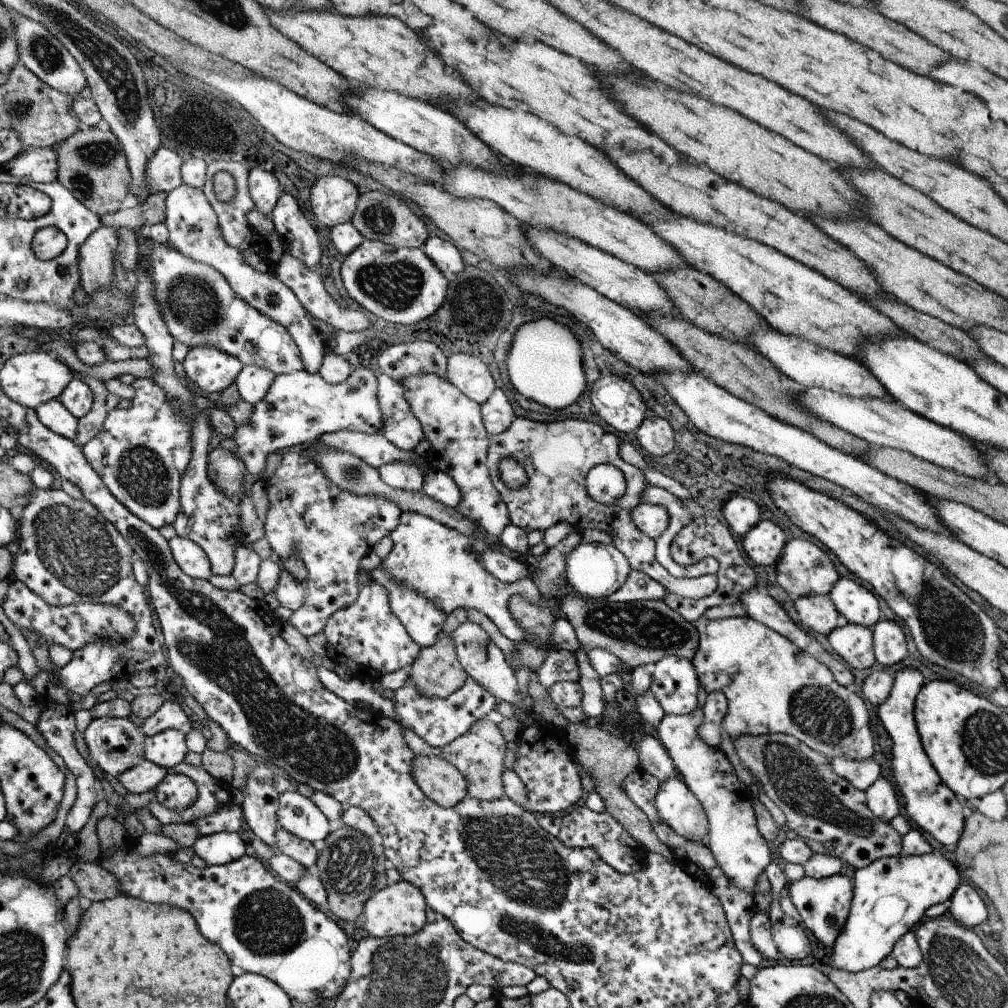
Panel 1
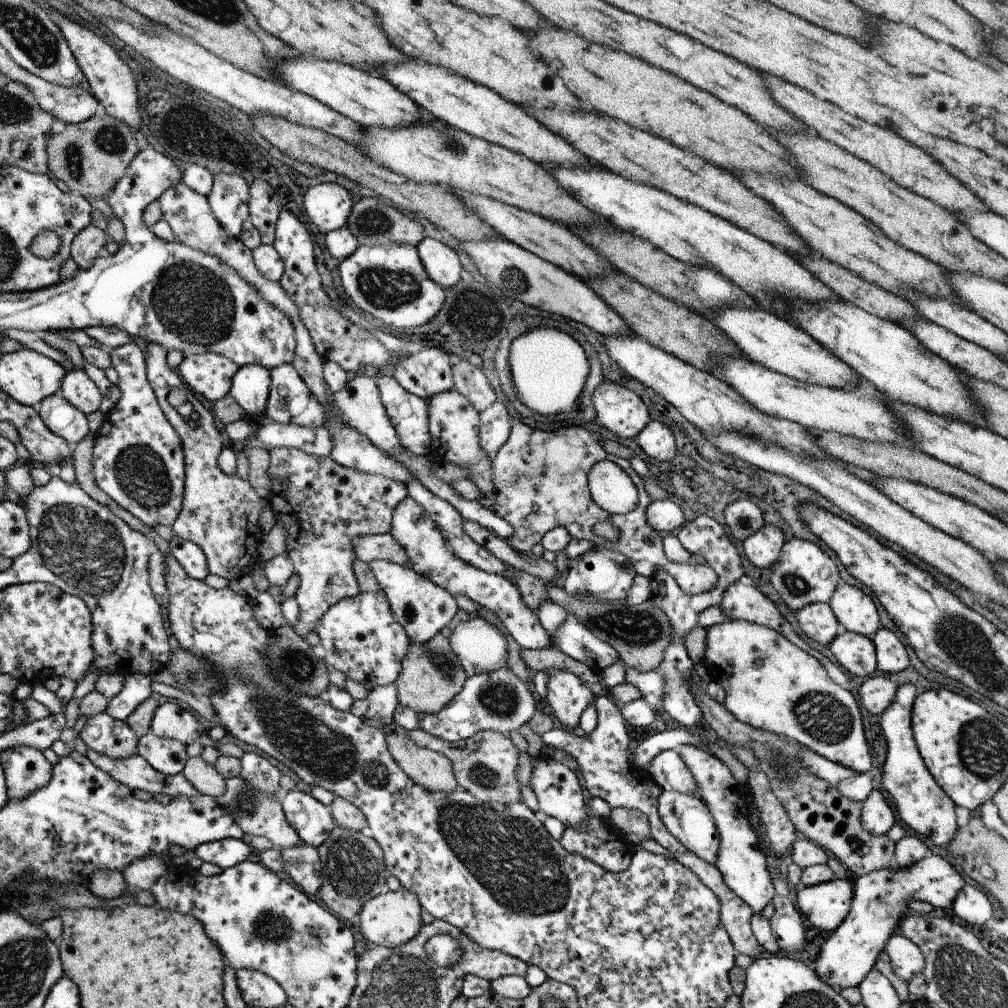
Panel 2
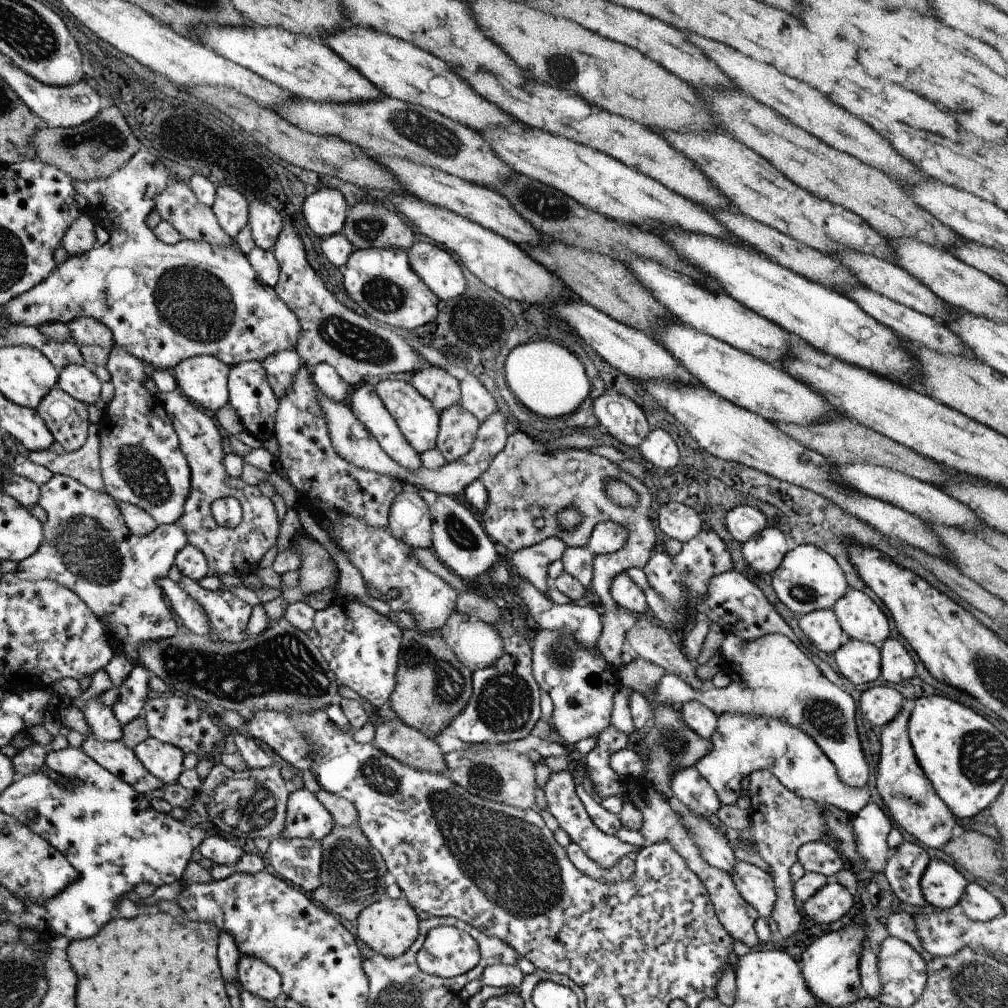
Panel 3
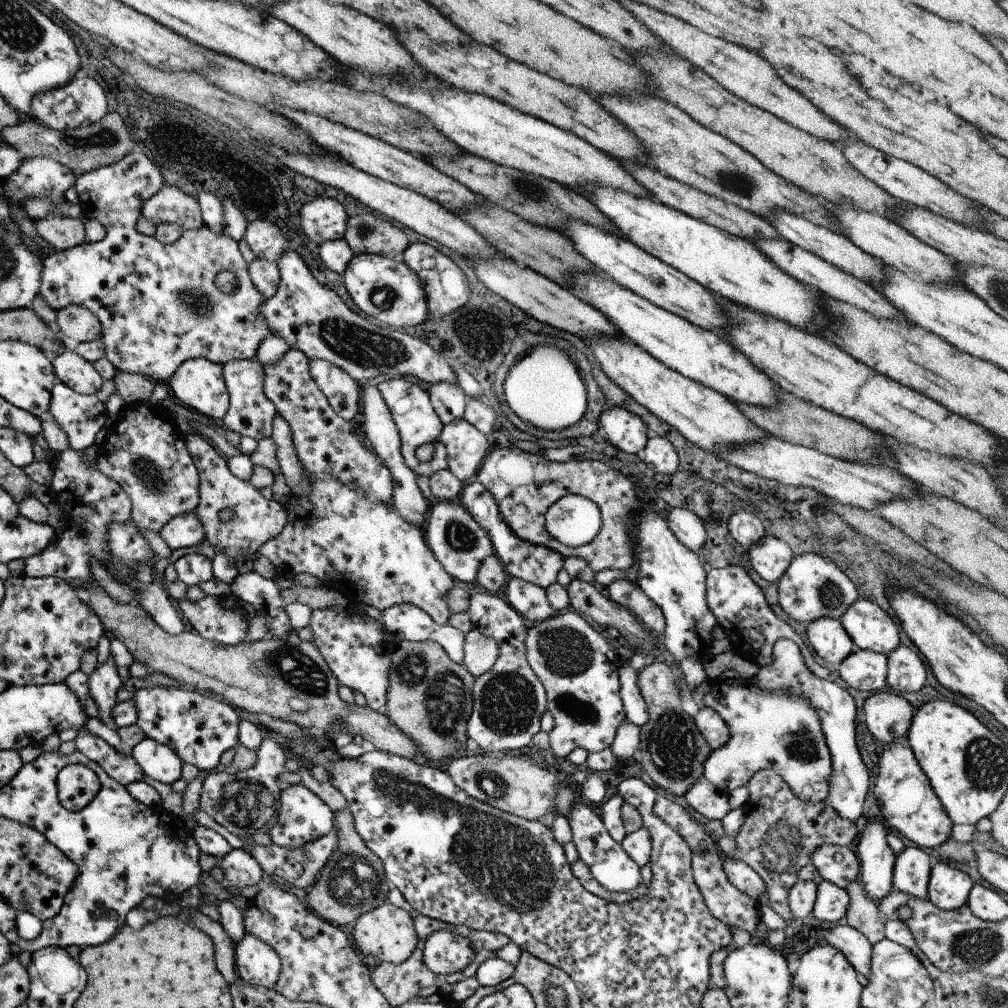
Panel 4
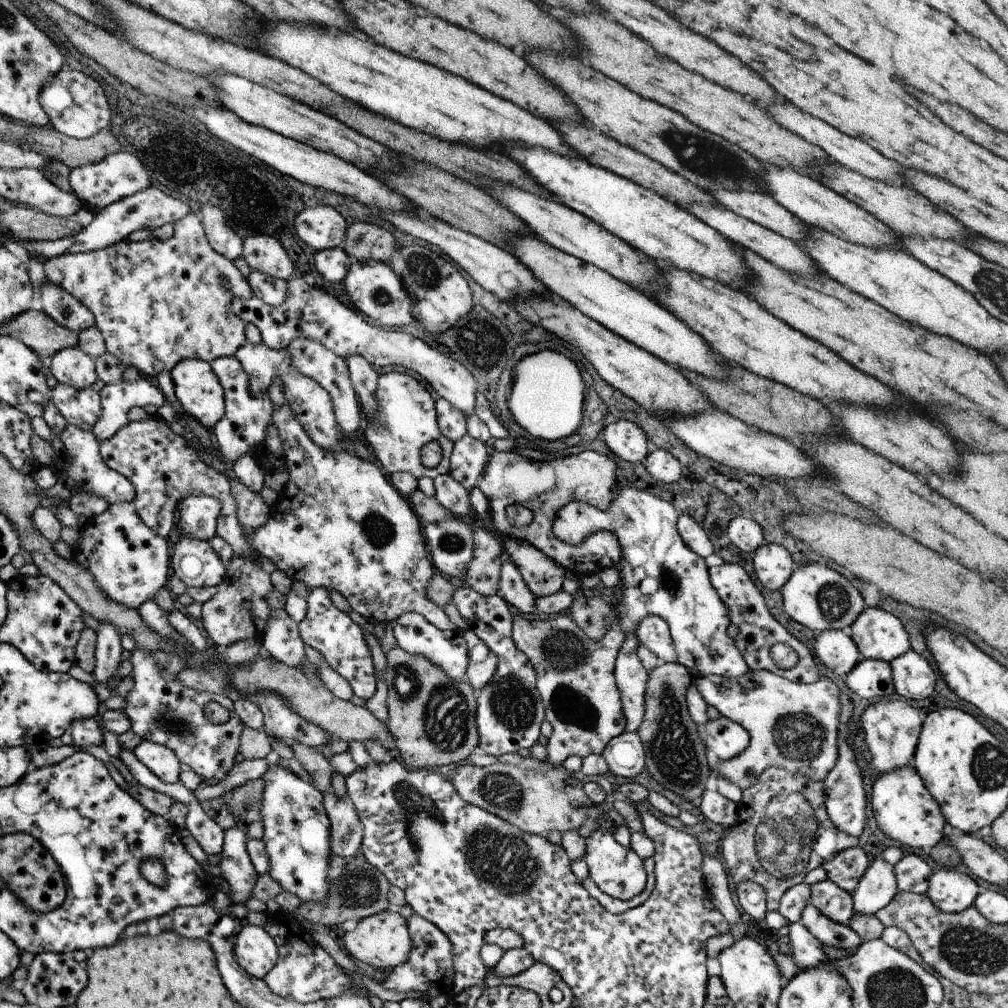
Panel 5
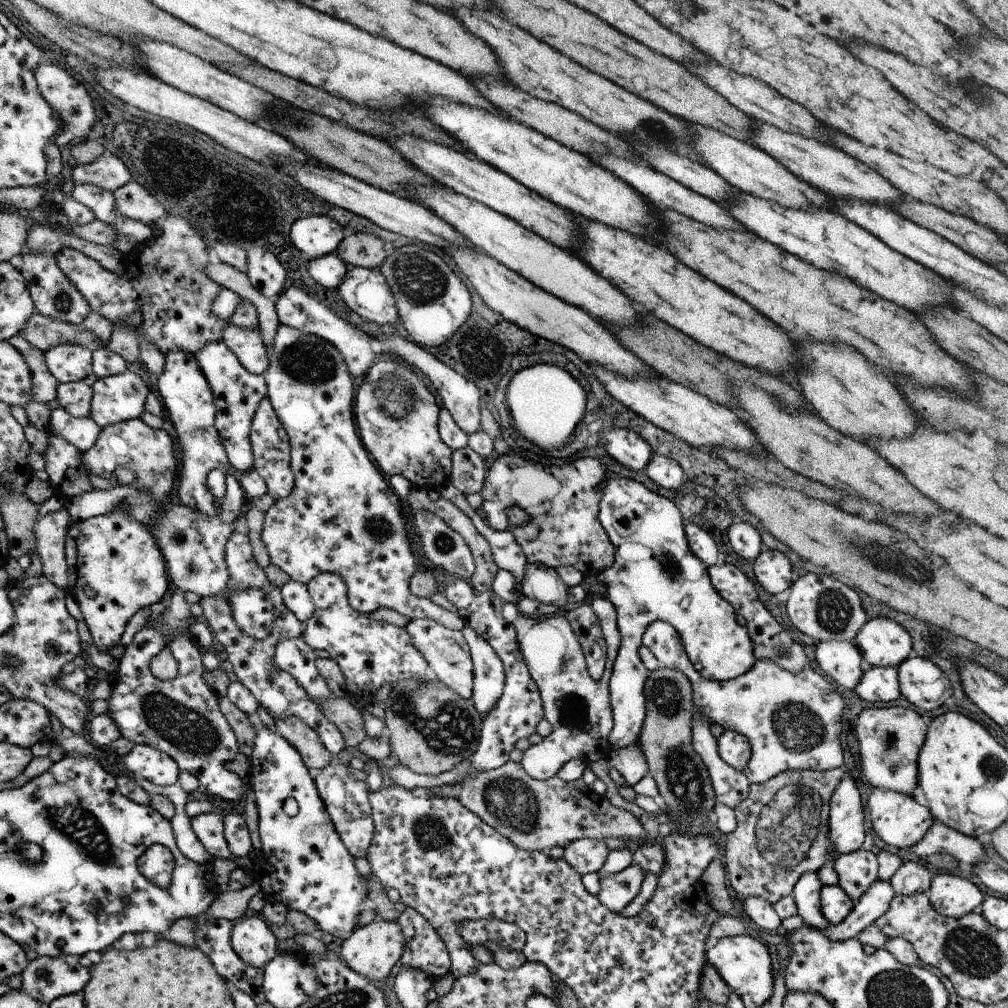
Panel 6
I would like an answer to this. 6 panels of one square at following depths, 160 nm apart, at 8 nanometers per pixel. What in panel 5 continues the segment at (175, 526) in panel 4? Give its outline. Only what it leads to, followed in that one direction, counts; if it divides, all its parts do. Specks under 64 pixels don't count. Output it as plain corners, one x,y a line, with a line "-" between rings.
192,495
178,508
179,536
188,536
199,541
212,540
216,536
216,522
222,504
213,497

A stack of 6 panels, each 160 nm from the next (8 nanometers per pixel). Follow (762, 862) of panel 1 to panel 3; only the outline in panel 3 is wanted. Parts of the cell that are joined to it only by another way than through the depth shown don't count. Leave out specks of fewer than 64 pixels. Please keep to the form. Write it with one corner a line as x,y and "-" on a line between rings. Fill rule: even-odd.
724,712
717,717
716,732
712,736
713,745
708,755
700,758
695,768
720,798
722,805
736,805
743,795
741,781
760,769
774,774
782,786
802,799
808,799
821,806
834,806
855,816
869,801
868,787
853,791
838,778
834,764
820,750
814,738
810,738
800,728
786,720
774,716
750,716
-
739,859
730,876
742,898
756,908
759,917
768,920
777,900
772,877
764,870

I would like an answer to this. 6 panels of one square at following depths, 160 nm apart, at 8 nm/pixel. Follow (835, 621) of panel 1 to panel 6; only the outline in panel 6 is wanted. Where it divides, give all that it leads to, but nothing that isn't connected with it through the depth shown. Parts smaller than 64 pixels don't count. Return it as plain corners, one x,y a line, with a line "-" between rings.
820,641
815,649
816,662
825,676
850,690
859,683
866,665
854,641

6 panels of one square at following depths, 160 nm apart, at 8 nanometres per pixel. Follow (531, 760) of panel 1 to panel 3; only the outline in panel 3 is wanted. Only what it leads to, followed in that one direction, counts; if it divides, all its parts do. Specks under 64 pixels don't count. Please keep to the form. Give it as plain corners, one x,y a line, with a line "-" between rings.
569,770
563,772
554,772
550,774
546,786
544,786
544,793
546,794
546,802
548,803
548,811
554,816
558,825
568,834
571,842
576,846
582,848
582,852
594,860
596,864
600,864
602,868
612,868
614,864
618,864
618,860
622,860
624,856
631,856
638,852
636,846
622,842
616,835
610,836
605,834
594,825
594,822
588,816
584,805
578,794
576,794
576,786
574,777

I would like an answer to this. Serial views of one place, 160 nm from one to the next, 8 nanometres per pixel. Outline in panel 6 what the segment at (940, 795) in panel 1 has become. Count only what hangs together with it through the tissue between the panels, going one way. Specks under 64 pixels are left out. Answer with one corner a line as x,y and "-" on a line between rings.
874,787
872,793
868,796
868,806
873,827
878,836
884,842
892,844
892,846
898,846
898,848
913,847
922,840
922,837
934,823
934,818
925,802
921,798
906,793

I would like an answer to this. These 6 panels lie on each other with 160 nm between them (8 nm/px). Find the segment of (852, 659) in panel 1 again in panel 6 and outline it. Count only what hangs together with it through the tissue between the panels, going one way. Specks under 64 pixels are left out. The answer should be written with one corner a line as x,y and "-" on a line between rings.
866,666
853,690
870,702
894,702
901,695
897,667

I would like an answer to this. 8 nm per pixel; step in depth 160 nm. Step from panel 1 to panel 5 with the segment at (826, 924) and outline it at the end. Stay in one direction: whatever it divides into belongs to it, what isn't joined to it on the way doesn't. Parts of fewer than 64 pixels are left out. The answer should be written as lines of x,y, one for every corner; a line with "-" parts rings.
828,878
811,886
810,902
824,916
844,926
849,926
855,912
852,895

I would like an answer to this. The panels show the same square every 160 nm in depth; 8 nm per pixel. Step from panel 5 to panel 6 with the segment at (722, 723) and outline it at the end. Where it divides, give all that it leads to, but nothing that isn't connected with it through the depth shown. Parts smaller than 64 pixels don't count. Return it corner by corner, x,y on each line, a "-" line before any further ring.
726,730
717,738
717,747
719,755
726,764
739,771
746,768
751,757
751,744
746,736

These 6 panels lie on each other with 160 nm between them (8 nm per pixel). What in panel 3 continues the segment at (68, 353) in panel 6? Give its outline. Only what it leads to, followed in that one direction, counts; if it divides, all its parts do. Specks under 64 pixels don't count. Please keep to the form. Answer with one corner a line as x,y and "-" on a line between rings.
68,364
60,372
57,387
89,406
101,400
102,382
86,364

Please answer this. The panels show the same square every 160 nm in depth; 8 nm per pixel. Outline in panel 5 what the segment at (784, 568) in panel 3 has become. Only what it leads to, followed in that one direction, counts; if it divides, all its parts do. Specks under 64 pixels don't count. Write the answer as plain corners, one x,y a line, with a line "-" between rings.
815,562
795,567
794,572
780,589
784,596
784,610
796,622
813,631
822,632
828,629
843,629
856,620
865,609
863,596
836,570

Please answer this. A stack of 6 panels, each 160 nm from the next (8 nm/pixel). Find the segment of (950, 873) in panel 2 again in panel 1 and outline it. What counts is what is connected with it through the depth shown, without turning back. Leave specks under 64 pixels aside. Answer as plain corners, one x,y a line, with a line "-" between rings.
938,851
926,855
886,857
850,871
853,898
844,930
832,948
832,967
856,974
879,965
892,953
894,944
922,922
928,908
952,898
960,886
959,871

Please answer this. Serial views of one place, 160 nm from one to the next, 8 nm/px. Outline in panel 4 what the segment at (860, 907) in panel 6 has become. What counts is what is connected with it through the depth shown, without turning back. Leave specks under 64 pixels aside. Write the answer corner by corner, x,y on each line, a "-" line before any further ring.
868,821
853,848
860,863
859,876
862,877
866,894
872,899
888,896
893,890
896,854
888,844
884,825
879,821

